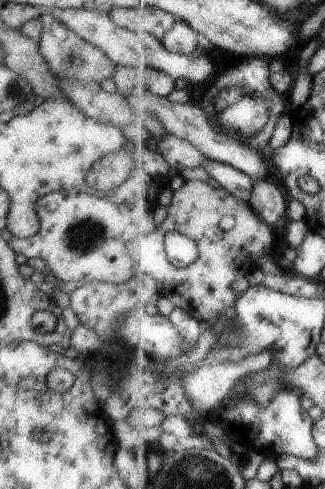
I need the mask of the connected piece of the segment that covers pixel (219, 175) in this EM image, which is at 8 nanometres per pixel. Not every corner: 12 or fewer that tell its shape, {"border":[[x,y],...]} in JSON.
{"border":[[211,161],[211,181],[245,203],[252,202],[256,181],[233,166]]}

